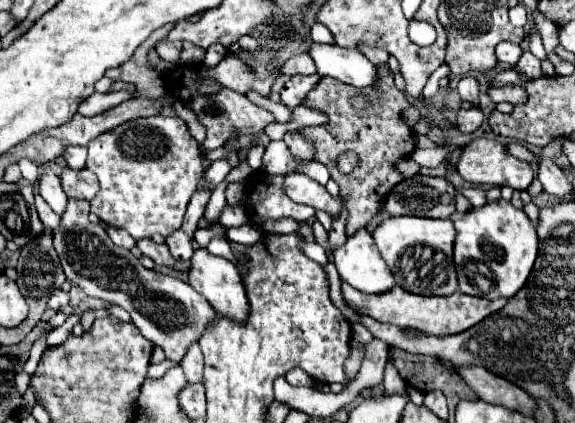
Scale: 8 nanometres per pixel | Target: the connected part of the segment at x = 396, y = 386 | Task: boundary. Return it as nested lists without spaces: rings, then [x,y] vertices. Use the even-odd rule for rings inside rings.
[[[390,352],[388,353],[388,360],[384,370],[383,387],[387,389],[387,393],[391,393],[391,391],[401,391],[401,389],[405,387],[403,379],[401,379],[399,373],[392,364],[392,355]]]

